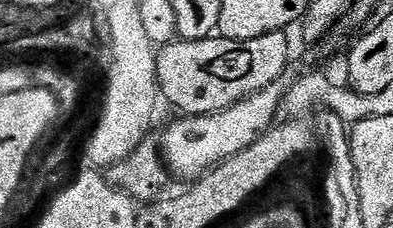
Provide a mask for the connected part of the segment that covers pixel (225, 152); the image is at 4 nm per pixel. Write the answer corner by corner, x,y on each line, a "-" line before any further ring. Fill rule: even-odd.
281,81
272,83
267,89
263,89
259,93
255,93
251,97
247,97
243,101
239,101
235,105
231,105
214,115
190,115
178,118
178,123
170,127
169,133
165,137
165,147
163,143
163,158
166,168
176,178
178,175
181,179
189,179
185,181
196,181
205,172
213,170
218,163
221,163
225,159
230,159
235,153
239,153
243,149
250,147
260,135
265,134
270,127
274,126
275,120
278,118
278,116
276,117
277,110
280,109
281,103
283,107
287,99
287,90
285,91
283,84
284,82

